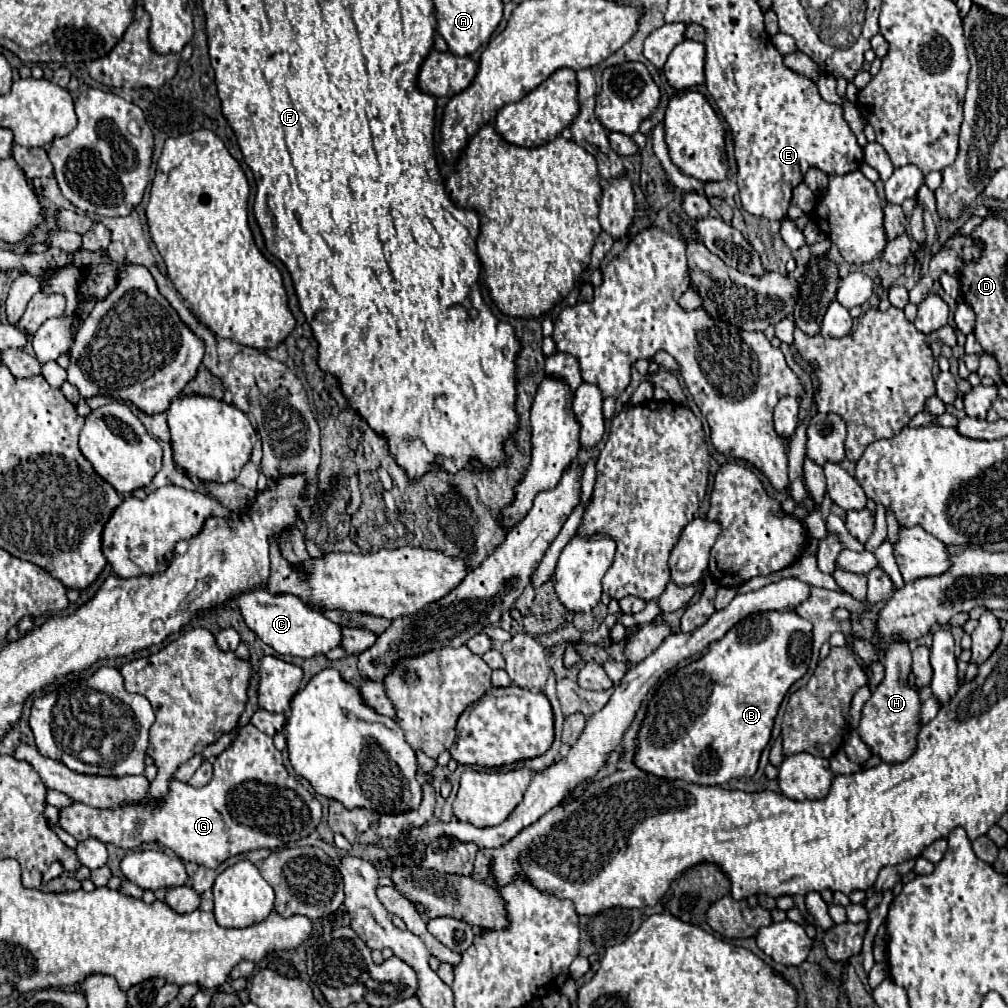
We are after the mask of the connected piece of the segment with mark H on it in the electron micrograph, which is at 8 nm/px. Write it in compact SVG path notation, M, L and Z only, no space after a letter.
M898 640L892 642L884 656L884 680L872 692L870 700L862 708L862 718L858 724L858 734L872 754L880 756L882 762L896 764L906 762L908 754L916 750L916 734L920 732L920 696L914 686L908 684L908 674L912 668L912 656L908 644Z

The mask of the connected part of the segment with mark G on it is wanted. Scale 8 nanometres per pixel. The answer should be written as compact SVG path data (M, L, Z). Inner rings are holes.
M252 724L238 730L232 746L220 754L220 760L212 762L212 768L214 776L204 788L172 780L168 798L158 806L144 802L98 810L74 802L60 810L60 828L76 840L96 838L124 850L134 850L142 842L158 842L184 862L190 860L206 868L216 868L230 856L248 850L276 850L288 842L296 842L314 832L322 822L322 804L288 774L272 738Z

